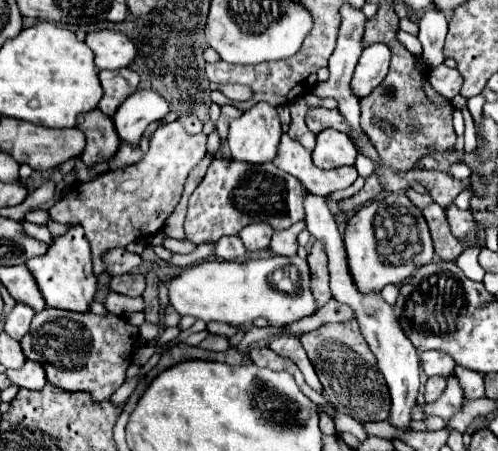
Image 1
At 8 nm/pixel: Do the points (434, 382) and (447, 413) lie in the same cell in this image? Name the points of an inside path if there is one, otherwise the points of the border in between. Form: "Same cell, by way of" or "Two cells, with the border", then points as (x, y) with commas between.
Two cells, with the border (426, 403), (433, 403), (442, 396), (442, 393), (444, 393), (447, 387), (447, 378)

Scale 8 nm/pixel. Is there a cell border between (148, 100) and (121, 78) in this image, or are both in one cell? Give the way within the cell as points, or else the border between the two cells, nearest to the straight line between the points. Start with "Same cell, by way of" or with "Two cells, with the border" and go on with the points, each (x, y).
Two cells, with the border (112, 118), (114, 116), (114, 113), (117, 112), (118, 107), (132, 93), (134, 93), (134, 91), (137, 91), (137, 88), (139, 88)

